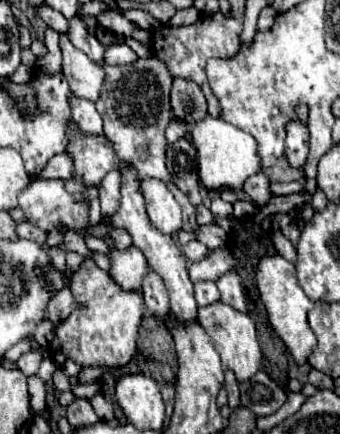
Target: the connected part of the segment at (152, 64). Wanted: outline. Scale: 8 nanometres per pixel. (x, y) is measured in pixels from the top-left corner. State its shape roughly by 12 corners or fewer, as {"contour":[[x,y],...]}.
{"contour":[[73,17],[69,41],[105,71],[105,137],[139,179],[171,181],[171,75],[155,55],[107,65]]}

